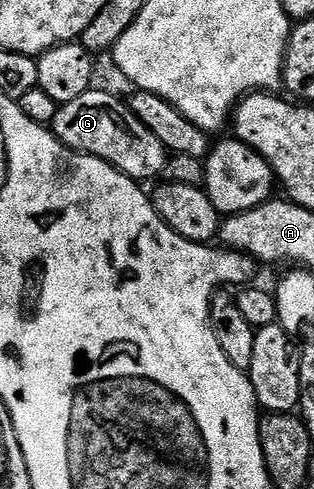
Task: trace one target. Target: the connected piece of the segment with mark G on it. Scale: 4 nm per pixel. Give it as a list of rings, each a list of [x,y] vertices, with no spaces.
[[[91,90],[61,105],[52,125],[54,137],[73,152],[87,152],[108,162],[133,180],[147,182],[165,173],[169,153],[156,134],[152,133],[136,114],[129,110],[127,101],[117,100],[110,92]]]

